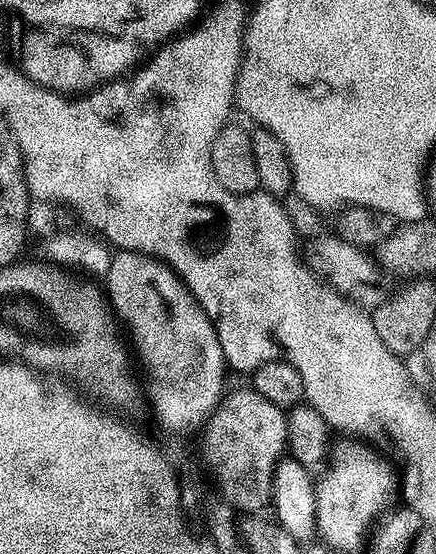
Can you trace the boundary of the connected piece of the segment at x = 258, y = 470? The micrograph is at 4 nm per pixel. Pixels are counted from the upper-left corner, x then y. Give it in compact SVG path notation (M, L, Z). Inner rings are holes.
M235 389L225 395L223 402L226 406L223 411L218 411L218 424L210 434L210 443L213 444L219 475L222 476L221 495L232 503L230 506L236 512L259 513L263 506L271 503L275 469L289 447L287 417L284 408L273 405L273 401L265 401L265 397L253 389L246 390ZM235 399L239 399L239 407L231 407Z

